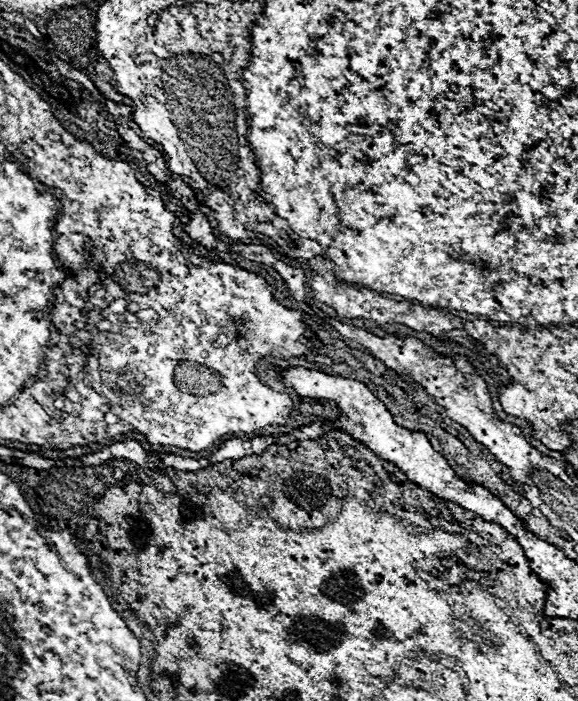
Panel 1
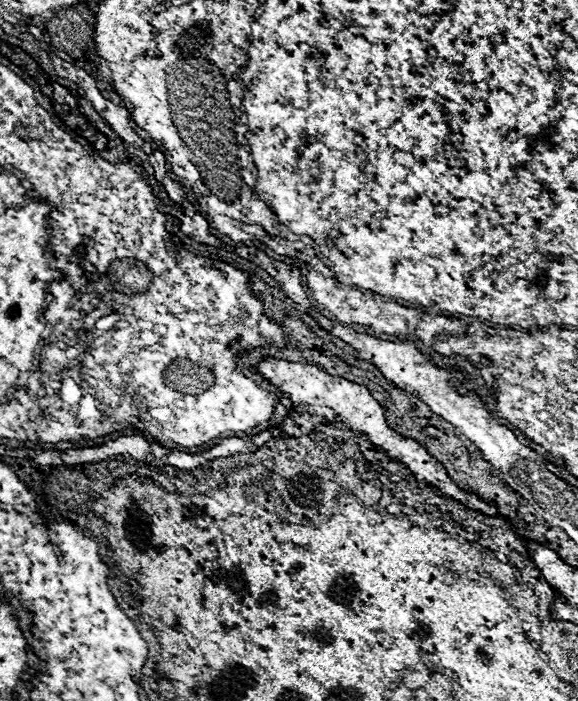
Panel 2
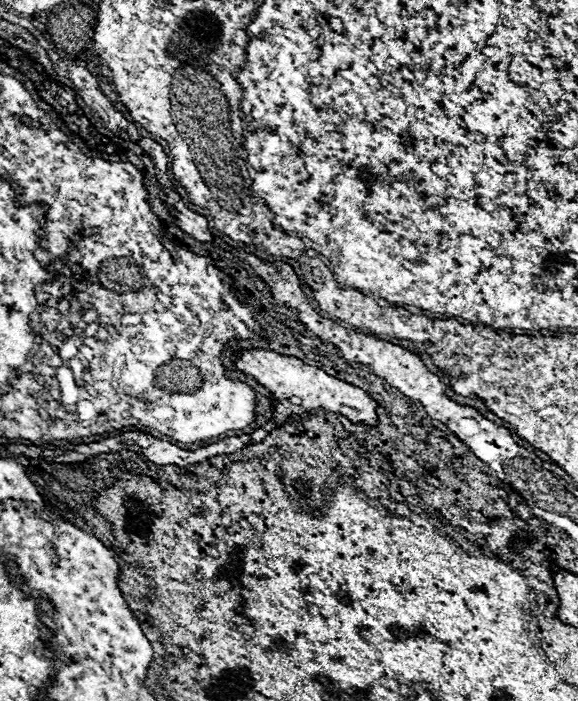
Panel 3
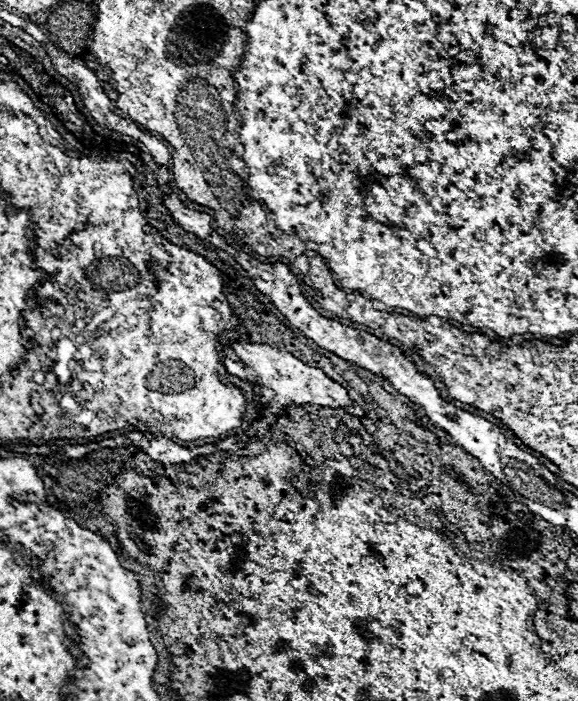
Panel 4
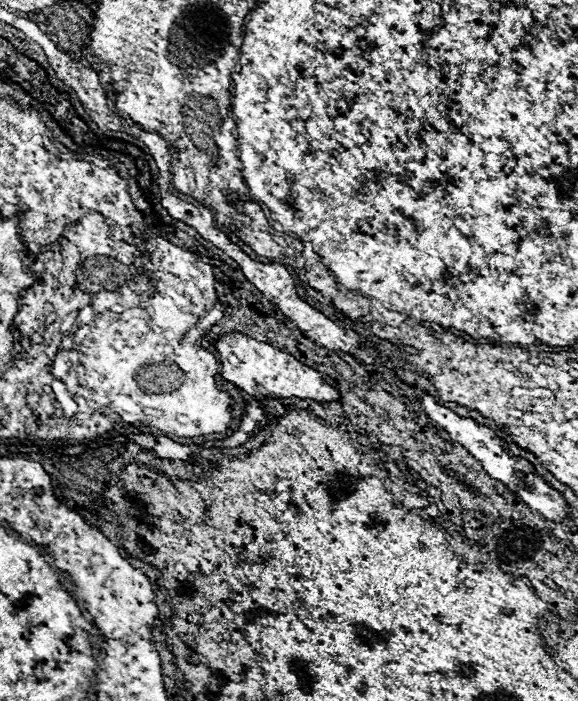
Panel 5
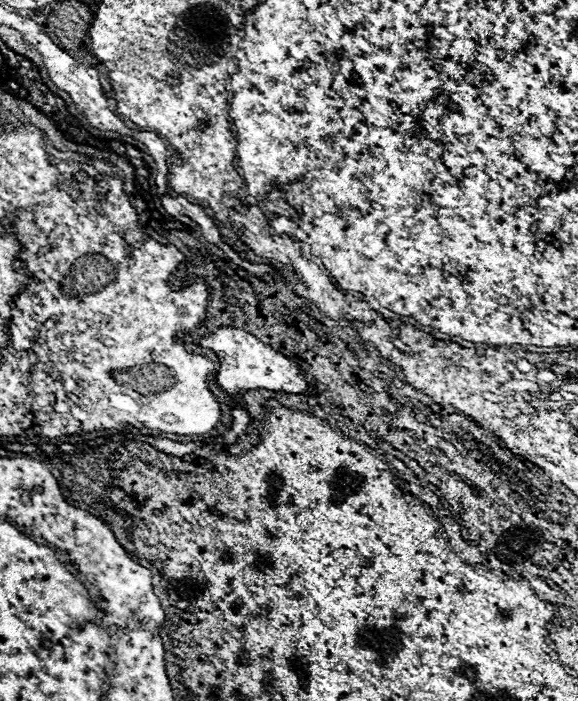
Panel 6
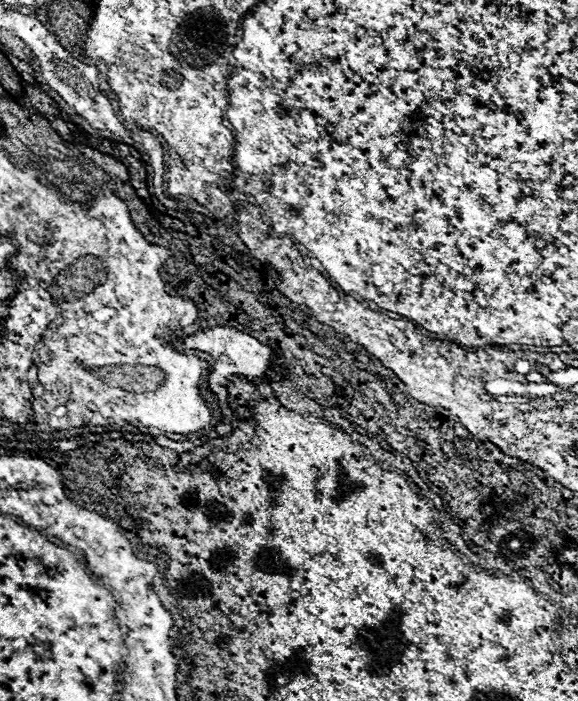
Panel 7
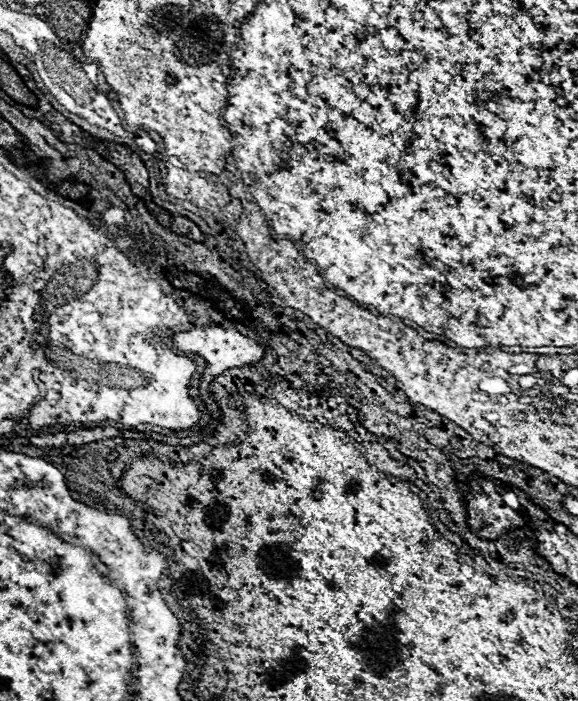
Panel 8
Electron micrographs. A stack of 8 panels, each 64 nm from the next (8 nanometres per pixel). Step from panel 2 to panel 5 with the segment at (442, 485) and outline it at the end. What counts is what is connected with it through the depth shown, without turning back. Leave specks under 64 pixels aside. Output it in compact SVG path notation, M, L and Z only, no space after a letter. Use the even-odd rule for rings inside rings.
M226 334L216 340L220 352L222 376L234 382L246 394L270 394L272 398L300 398L316 402L340 402L342 396L334 386L328 386L318 370L304 366L292 354L286 354L266 342L258 342L246 334Z

